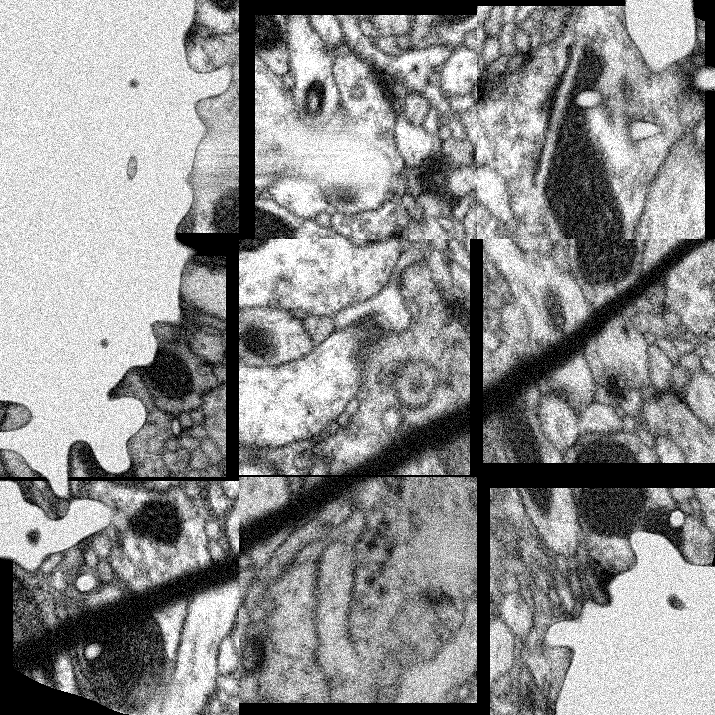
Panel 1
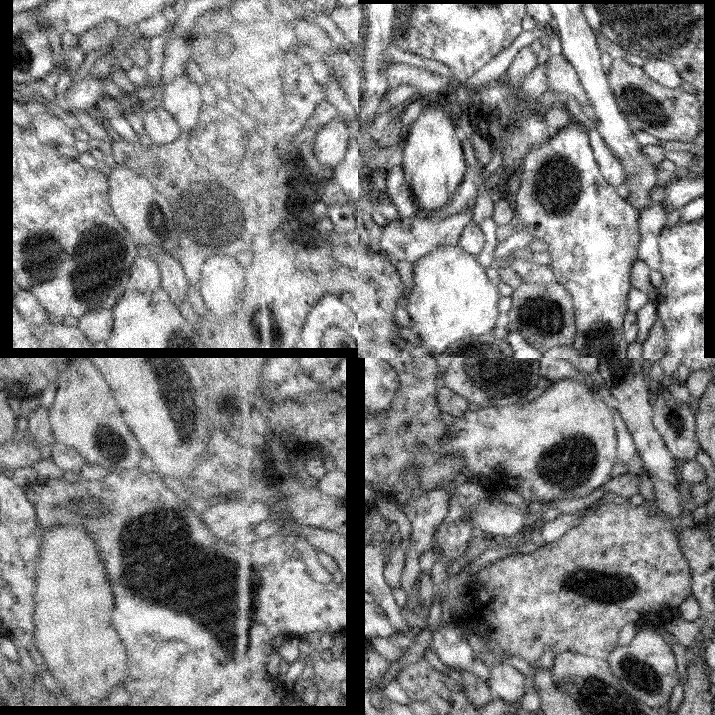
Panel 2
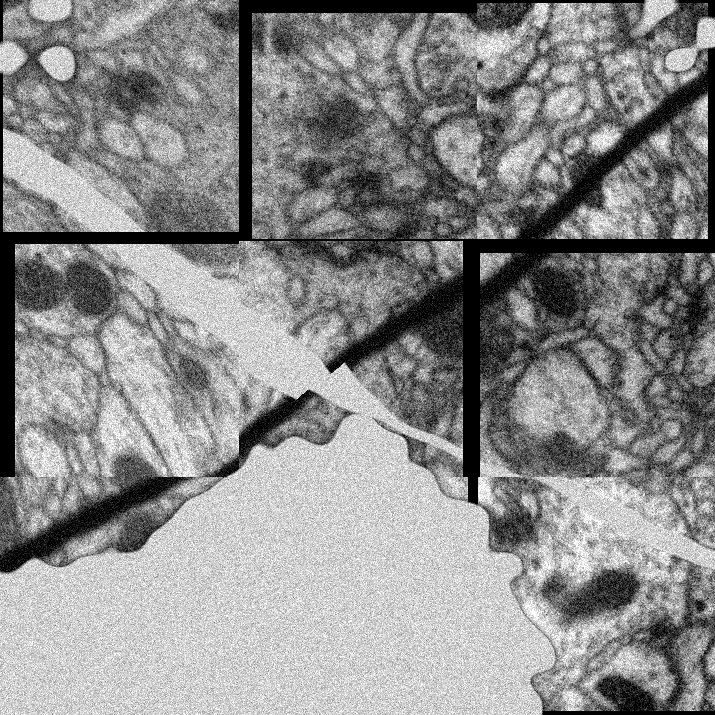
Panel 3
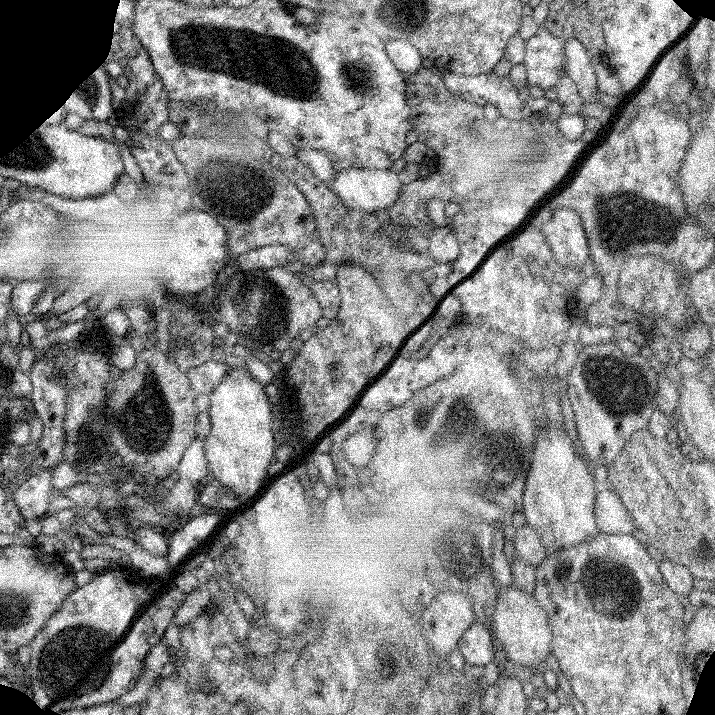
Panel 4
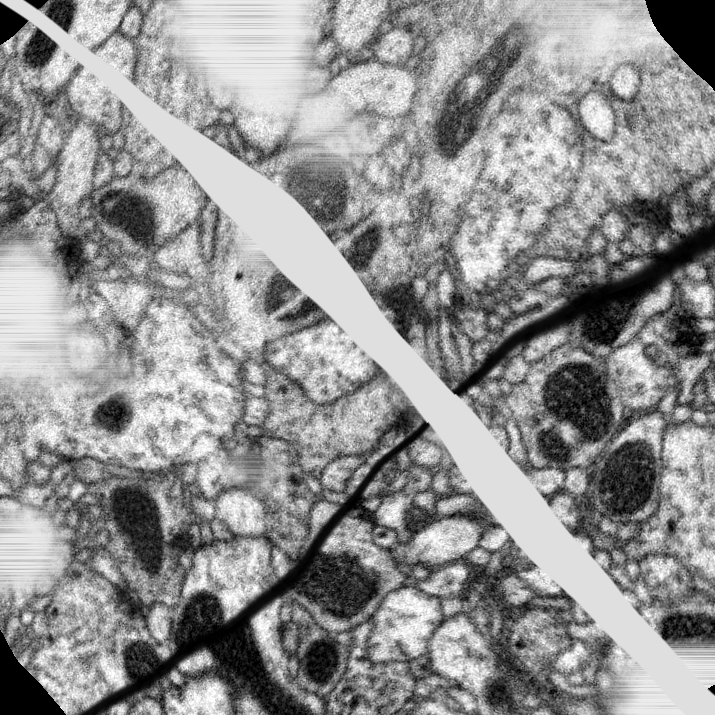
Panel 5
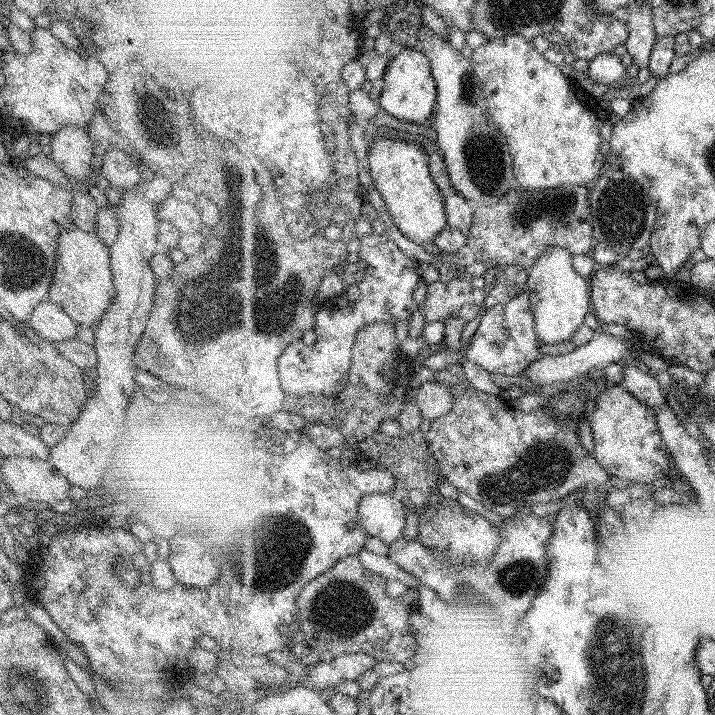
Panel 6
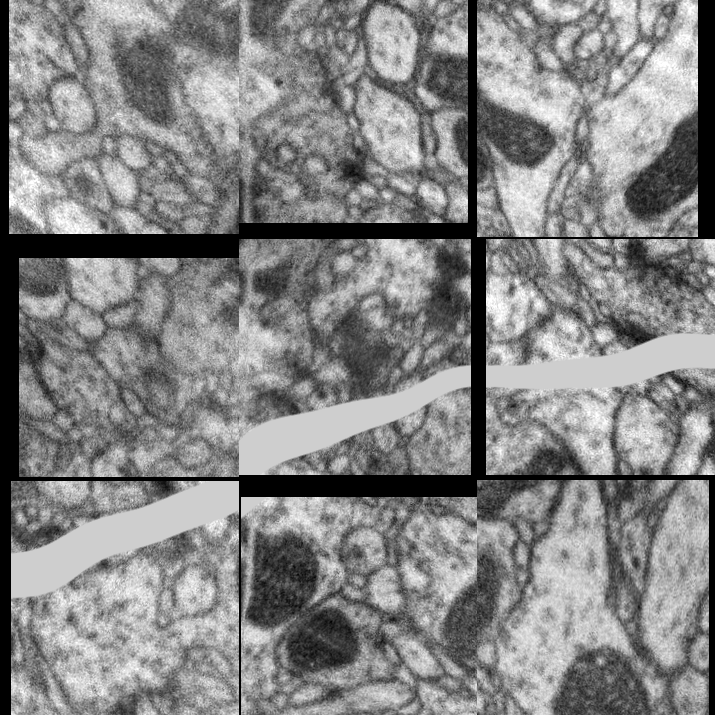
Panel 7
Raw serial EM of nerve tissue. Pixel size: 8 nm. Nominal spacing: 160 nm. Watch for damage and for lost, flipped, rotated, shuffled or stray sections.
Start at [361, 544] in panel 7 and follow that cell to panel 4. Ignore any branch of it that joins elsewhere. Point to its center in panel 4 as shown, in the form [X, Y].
[370, 189]

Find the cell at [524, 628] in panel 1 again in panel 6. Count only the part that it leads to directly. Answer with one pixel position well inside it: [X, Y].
[119, 170]

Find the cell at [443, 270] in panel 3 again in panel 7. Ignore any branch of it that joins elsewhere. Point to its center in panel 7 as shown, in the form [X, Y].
[391, 125]

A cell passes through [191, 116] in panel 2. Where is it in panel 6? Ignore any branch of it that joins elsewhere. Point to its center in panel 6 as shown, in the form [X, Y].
[88, 450]

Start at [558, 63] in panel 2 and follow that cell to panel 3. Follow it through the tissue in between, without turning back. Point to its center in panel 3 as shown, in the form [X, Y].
[568, 101]

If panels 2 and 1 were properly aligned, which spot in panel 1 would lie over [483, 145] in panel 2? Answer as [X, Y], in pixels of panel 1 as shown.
[203, 550]

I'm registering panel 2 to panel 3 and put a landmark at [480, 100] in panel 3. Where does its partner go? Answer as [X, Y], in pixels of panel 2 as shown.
[463, 75]

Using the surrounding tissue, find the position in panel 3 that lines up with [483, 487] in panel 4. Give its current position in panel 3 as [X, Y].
[193, 335]

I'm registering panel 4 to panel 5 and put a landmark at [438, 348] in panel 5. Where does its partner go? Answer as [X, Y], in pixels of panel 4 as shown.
[312, 418]

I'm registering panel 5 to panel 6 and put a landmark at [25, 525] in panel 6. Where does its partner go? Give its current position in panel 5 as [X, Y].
[28, 191]

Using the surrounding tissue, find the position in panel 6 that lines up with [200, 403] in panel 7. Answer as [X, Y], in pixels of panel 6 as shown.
[174, 405]

